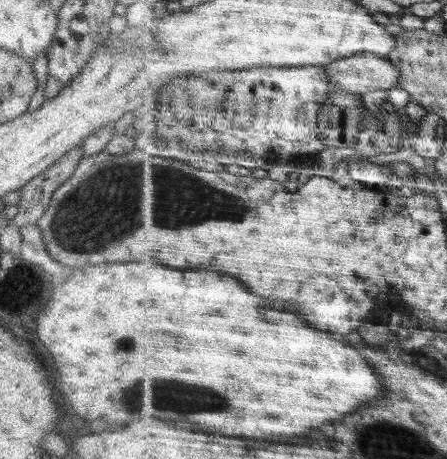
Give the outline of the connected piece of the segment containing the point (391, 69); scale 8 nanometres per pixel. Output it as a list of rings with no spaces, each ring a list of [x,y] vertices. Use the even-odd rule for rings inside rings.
[[[376,53],[356,54],[325,64],[333,85],[350,94],[389,90],[399,85],[401,71],[389,57]]]

